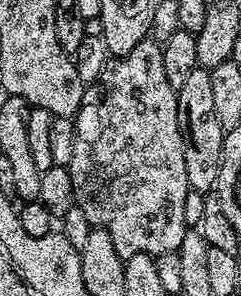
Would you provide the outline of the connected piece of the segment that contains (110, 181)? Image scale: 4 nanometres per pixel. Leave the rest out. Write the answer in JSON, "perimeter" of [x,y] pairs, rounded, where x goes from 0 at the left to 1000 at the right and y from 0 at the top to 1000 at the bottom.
{"perimeter":[[[618,128],[573,142],[539,182],[452,199],[452,216],[398,257],[398,274],[369,280],[349,301],[349,328],[332,365],[311,385],[315,463],[307,466],[307,534],[274,557],[290,588],[290,615],[307,628],[311,699],[357,723],[386,770],[440,777],[473,814],[473,845],[515,882],[564,858],[606,858],[631,868],[668,865],[693,851],[743,851],[755,831],[747,804],[747,483],[768,476],[747,416],[739,412],[739,345],[730,341],[730,301],[705,291],[689,264],[689,236],[672,226],[672,159],[651,139]]]}

